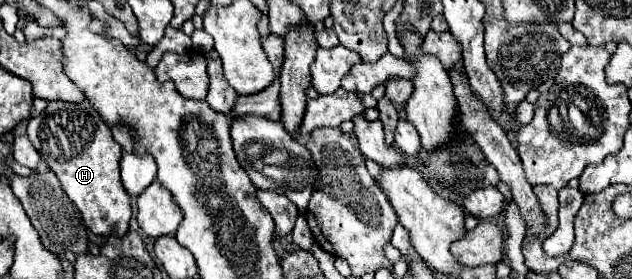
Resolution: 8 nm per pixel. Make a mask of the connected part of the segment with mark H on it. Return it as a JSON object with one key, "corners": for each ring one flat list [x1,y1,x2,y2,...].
{"corners":[[49,101,47,109,29,119,27,135,33,147,39,151,43,161,61,181,65,195,81,211,85,225,101,237,111,233,123,235,129,229,131,219,131,197,123,189,119,177,121,147,111,135,111,127,101,119,101,115,87,103,63,103]]}

